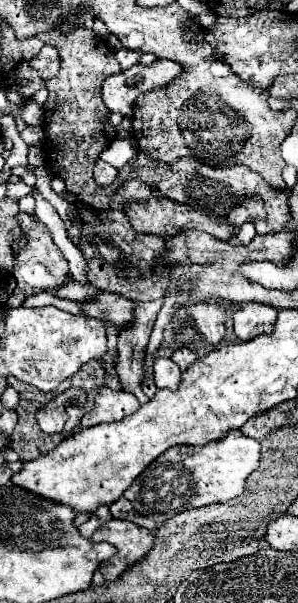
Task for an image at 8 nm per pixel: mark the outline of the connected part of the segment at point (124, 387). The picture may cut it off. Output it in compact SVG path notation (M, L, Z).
M163 299L151 301L151 303L139 303L135 309L133 323L119 333L117 343L117 375L119 375L119 387L121 391L127 391L139 399L140 404L149 401L145 393L141 391L143 381L143 361L147 357L145 349L149 343L149 335L153 331L153 323L157 319L157 313L163 305Z

